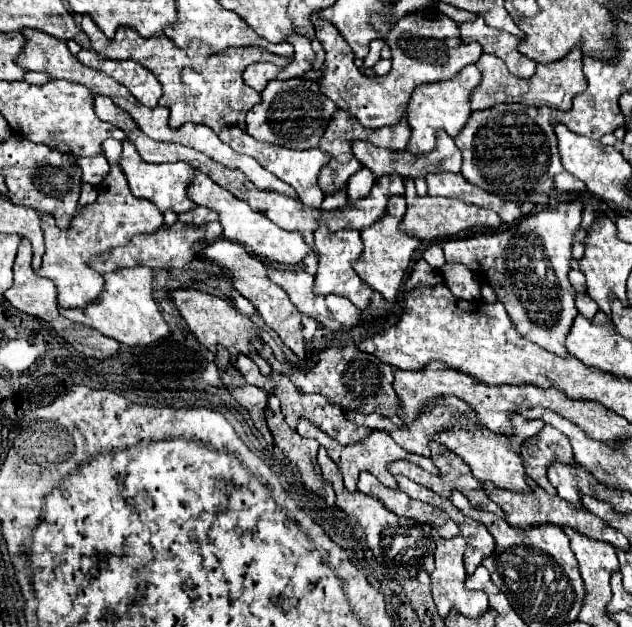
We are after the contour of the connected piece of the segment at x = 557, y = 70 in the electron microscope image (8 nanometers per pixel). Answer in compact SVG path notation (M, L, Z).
M572 47L572 51L564 59L558 59L556 63L548 63L548 65L538 63L536 73L530 79L520 79L520 77L510 75L504 61L488 53L482 53L482 57L478 59L478 69L482 73L482 81L476 87L476 91L472 91L470 95L472 111L484 111L498 103L522 103L522 105L532 105L532 107L552 107L552 109L568 111L572 109L574 95L586 91L586 77L582 73L580 47Z

